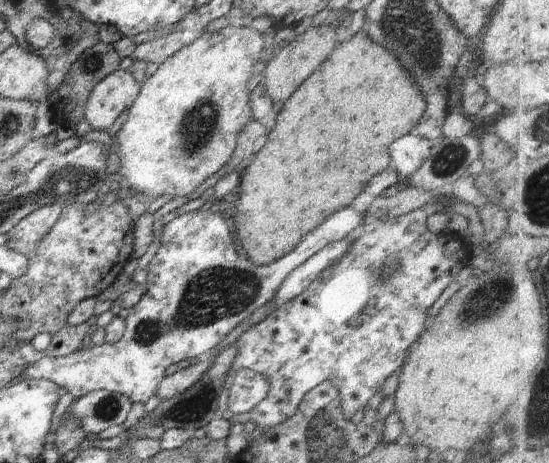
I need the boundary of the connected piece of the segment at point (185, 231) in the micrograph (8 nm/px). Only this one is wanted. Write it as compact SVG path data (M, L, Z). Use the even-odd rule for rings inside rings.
M209 206L179 215L158 231L161 246L148 264L147 281L143 284L145 294L135 306L128 308L129 314L124 320L126 329L123 338L115 344L103 343L90 349L75 351L64 357L46 356L27 366L21 378L50 380L59 388L67 389L75 399L90 392L106 390L124 394L132 403L145 403L153 394L157 395L159 382L171 364L187 358L206 356L245 318L249 318L255 310L265 306L277 294L277 290L293 270L324 246L345 238L351 230L365 223L364 212L353 210L352 207L343 208L333 216L329 216L315 230L306 234L293 252L289 252L271 264L257 266L246 254L237 252L237 246L233 243L231 230L225 220L219 213L210 211Z

